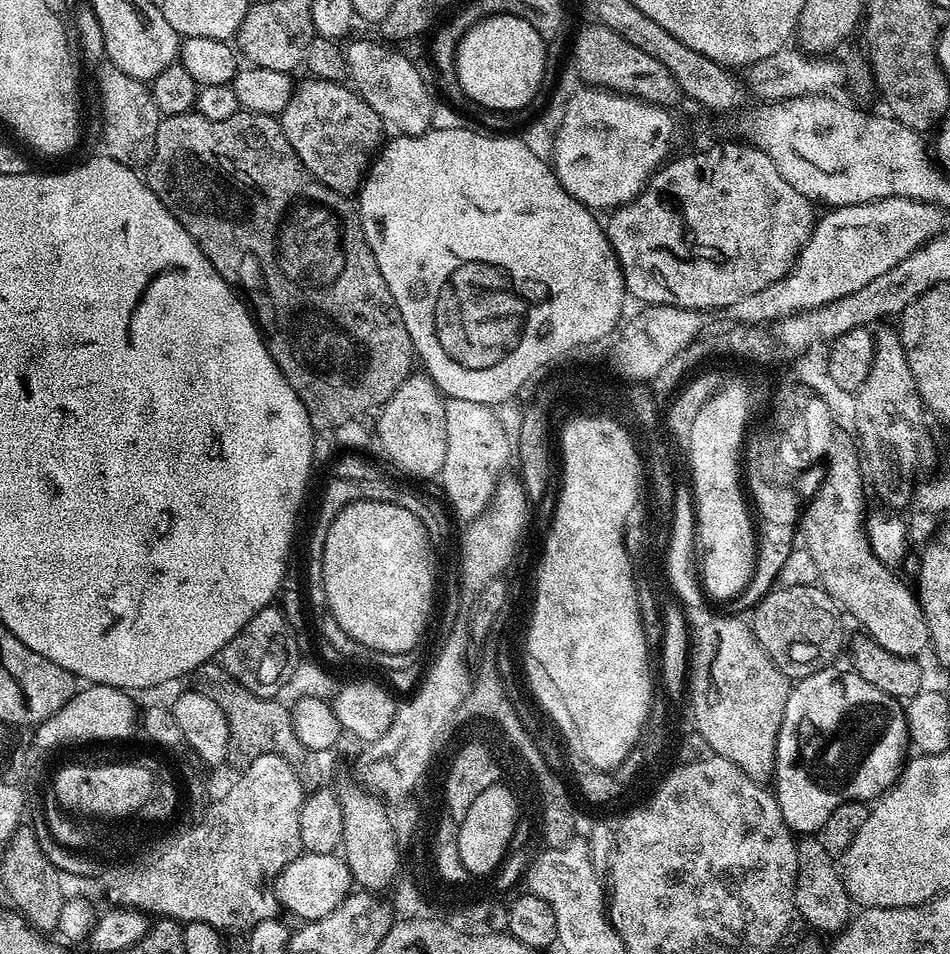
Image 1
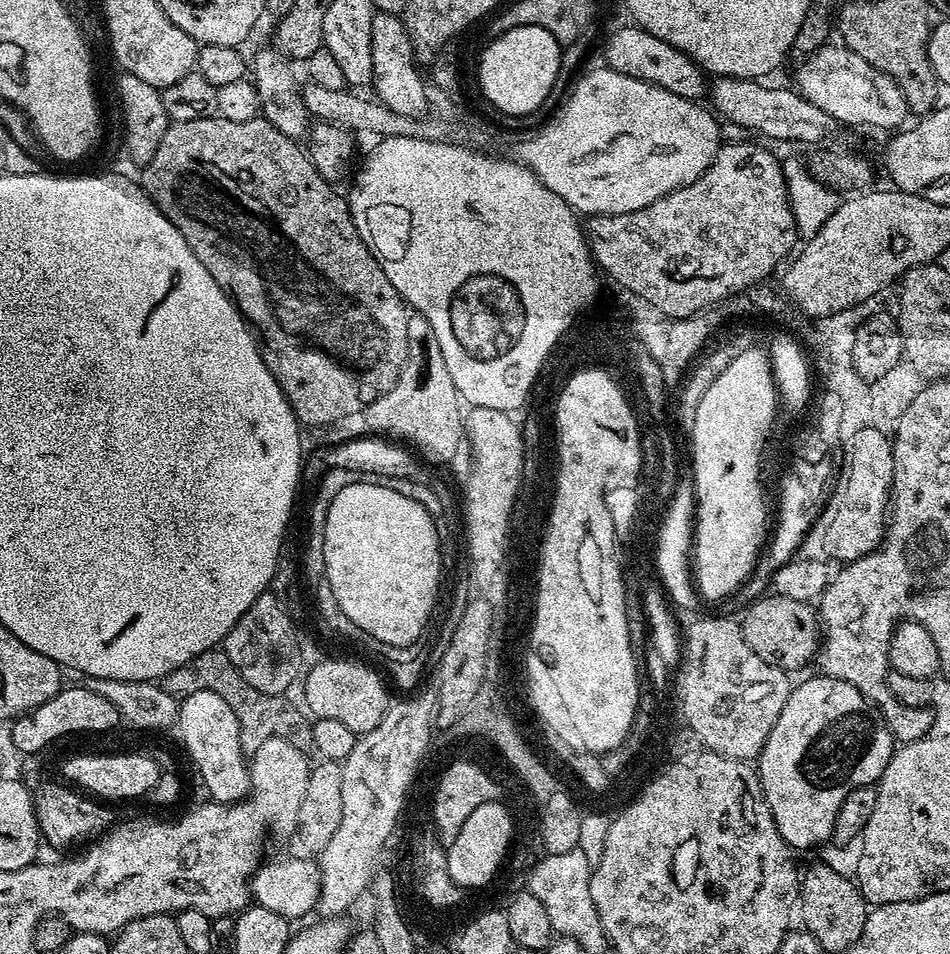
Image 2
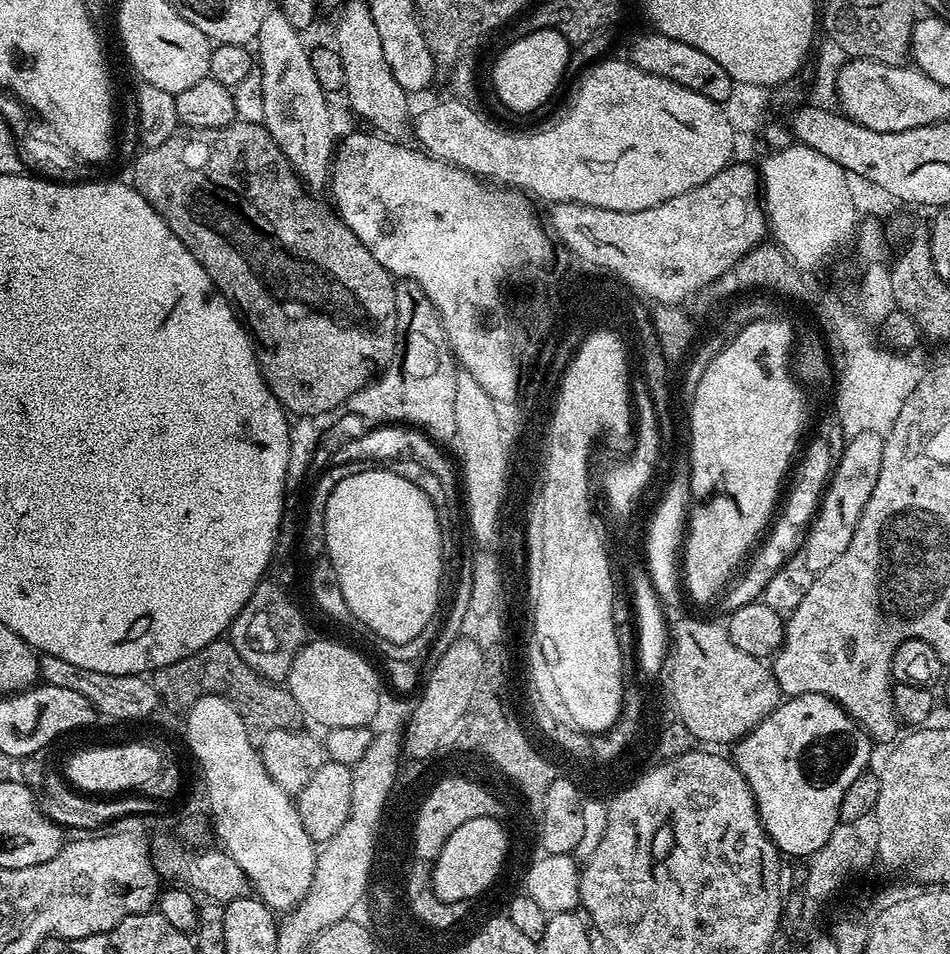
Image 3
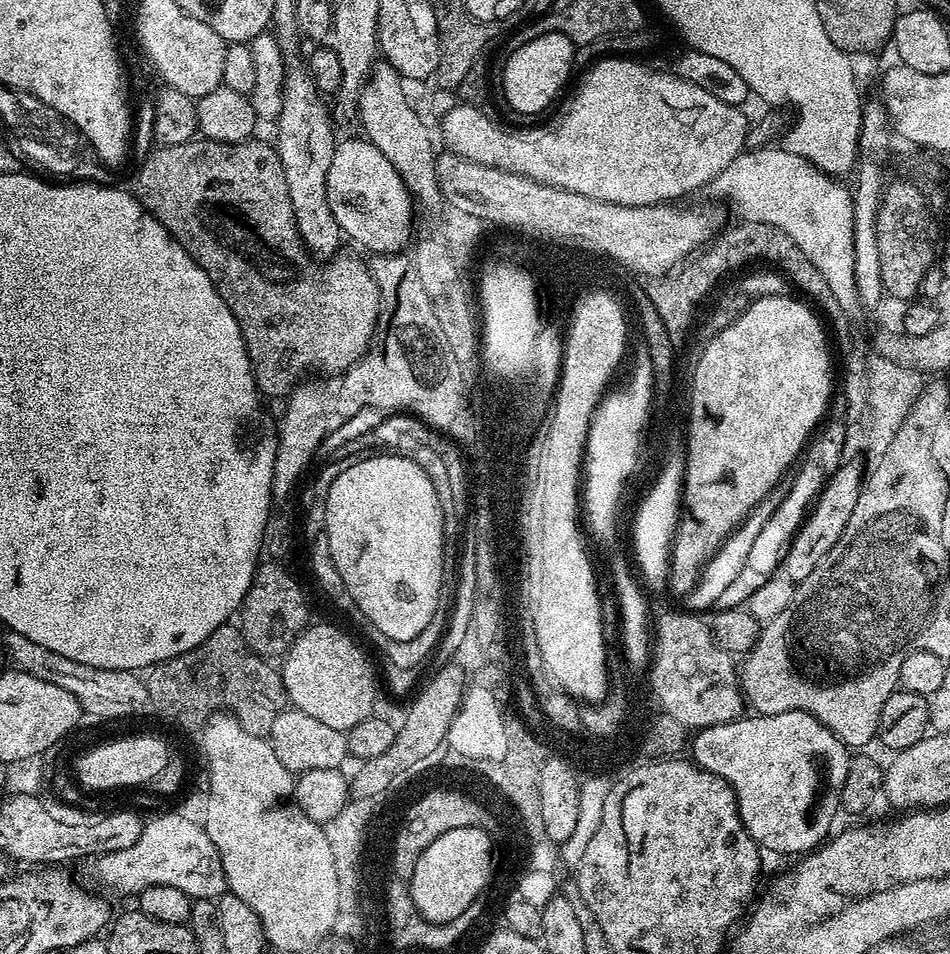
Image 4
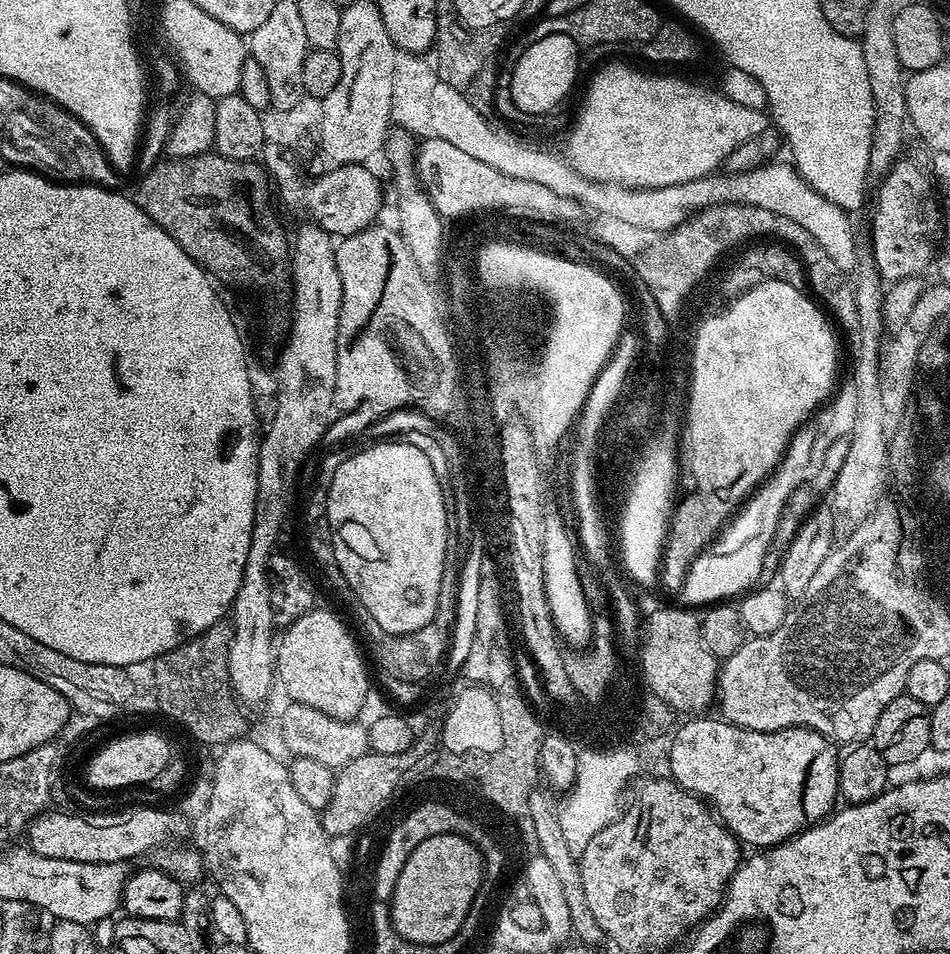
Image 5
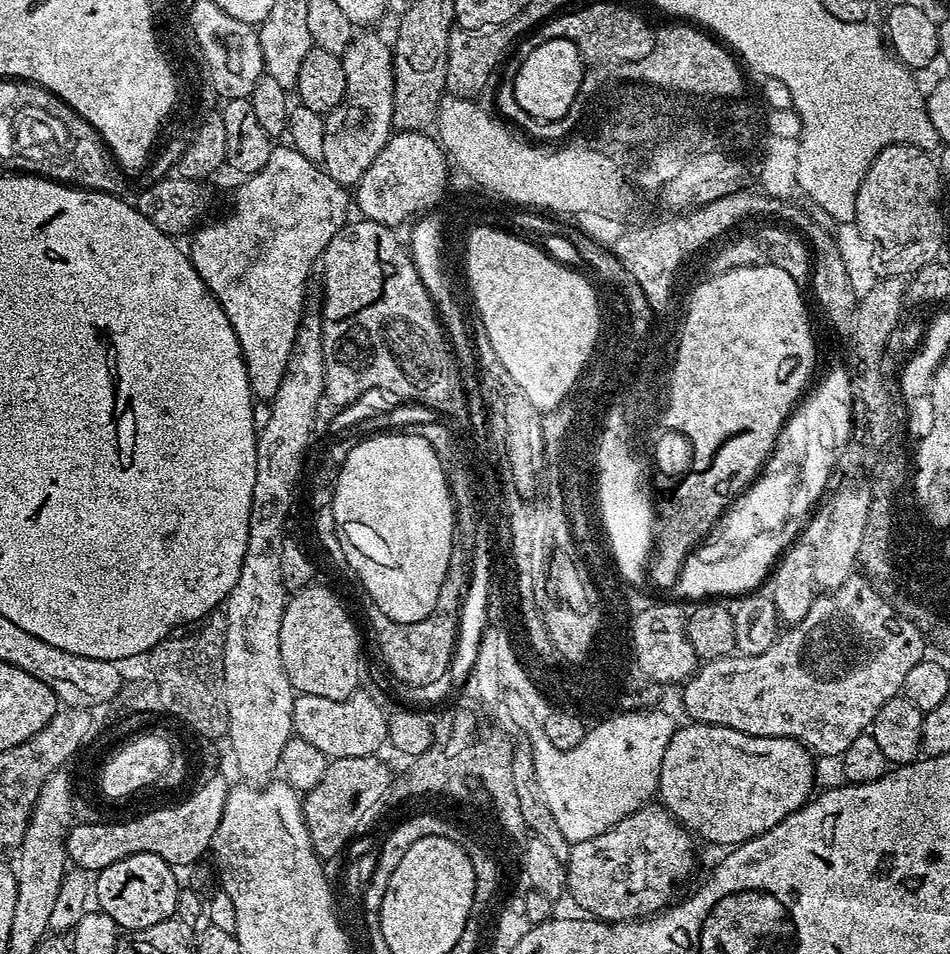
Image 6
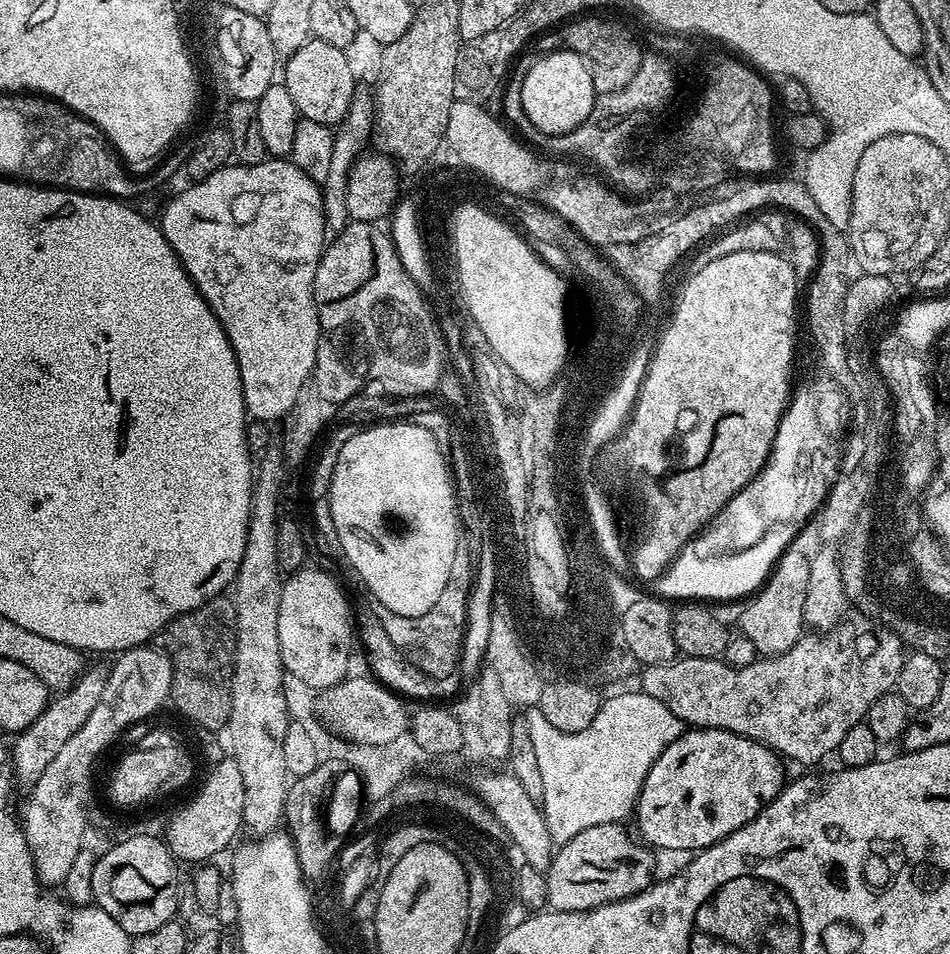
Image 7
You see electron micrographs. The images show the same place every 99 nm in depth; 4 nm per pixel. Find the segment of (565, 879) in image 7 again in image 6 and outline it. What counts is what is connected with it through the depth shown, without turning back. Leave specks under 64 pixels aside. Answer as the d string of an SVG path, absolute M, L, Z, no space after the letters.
M648 802L597 837L571 845L566 863L567 895L572 895L573 902L585 908L589 917L598 920L619 922L647 918L669 907L671 896L676 892L676 883L687 874L688 863L692 860L691 839L689 829L671 816L667 808Z

